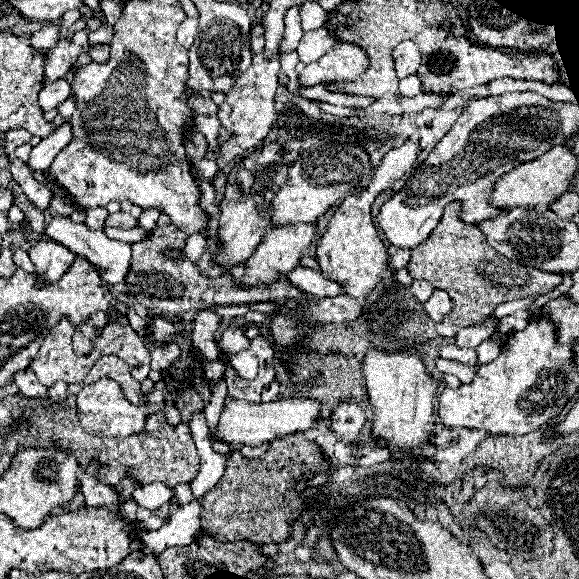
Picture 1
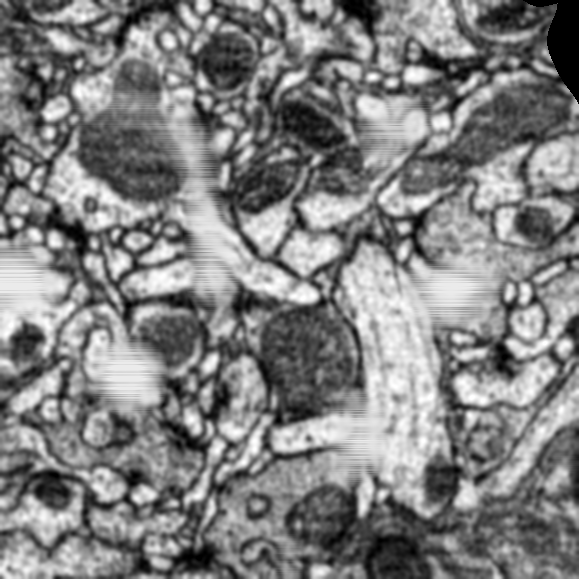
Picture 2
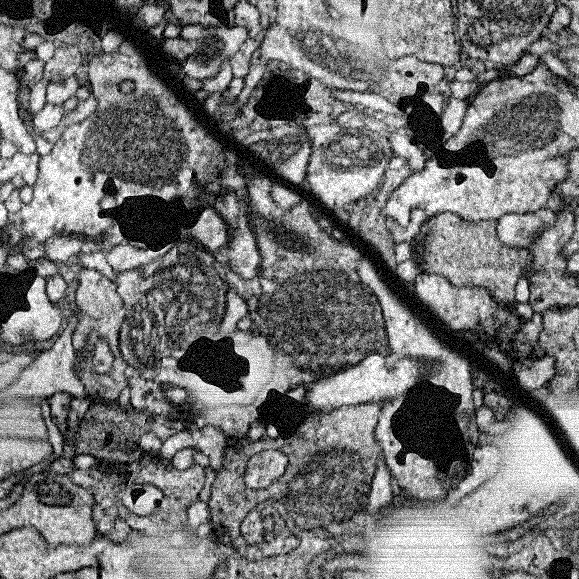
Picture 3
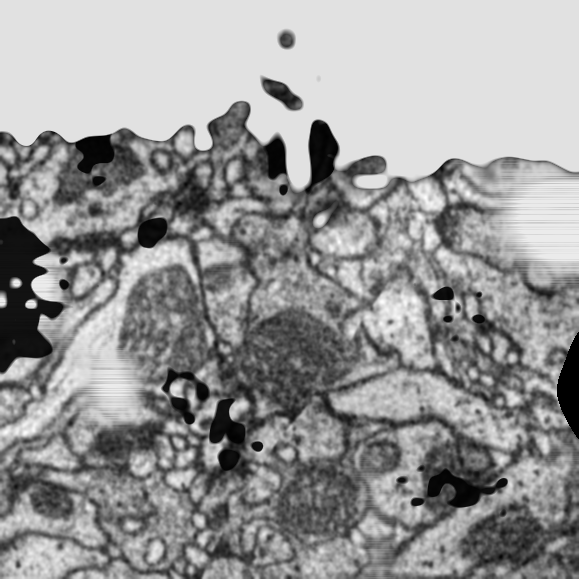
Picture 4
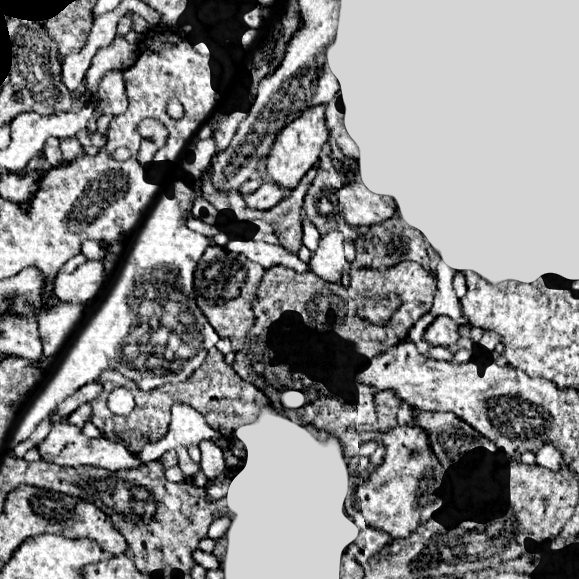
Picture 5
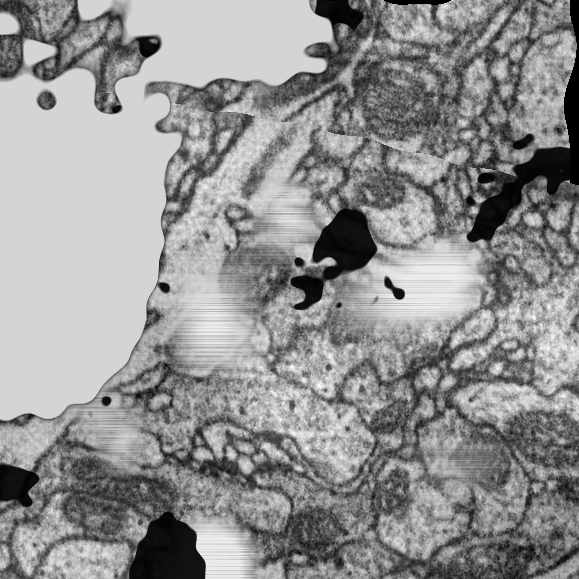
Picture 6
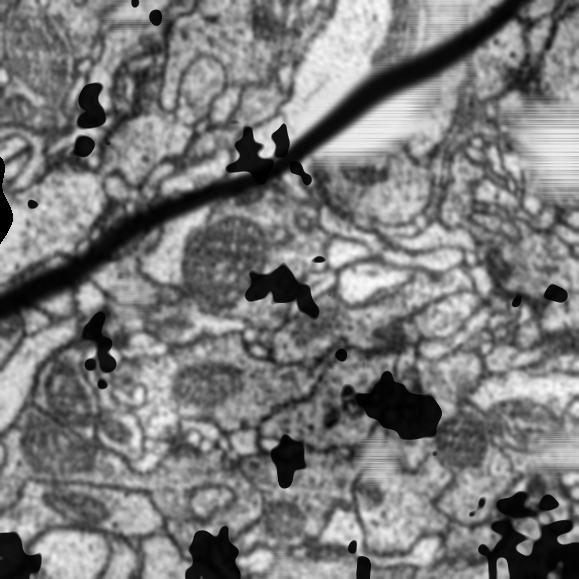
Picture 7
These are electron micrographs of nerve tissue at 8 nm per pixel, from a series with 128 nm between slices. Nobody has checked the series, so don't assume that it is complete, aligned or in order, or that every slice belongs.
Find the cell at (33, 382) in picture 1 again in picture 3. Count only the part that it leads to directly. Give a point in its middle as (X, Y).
(59, 404)

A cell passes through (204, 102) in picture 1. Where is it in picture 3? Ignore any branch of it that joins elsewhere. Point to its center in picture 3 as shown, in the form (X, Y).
(221, 107)

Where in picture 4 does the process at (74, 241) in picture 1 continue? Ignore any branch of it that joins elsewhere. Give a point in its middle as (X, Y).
(217, 252)

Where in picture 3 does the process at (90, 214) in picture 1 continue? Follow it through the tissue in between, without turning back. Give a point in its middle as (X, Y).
(123, 258)

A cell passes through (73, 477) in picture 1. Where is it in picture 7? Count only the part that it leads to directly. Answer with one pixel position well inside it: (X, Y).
(126, 513)

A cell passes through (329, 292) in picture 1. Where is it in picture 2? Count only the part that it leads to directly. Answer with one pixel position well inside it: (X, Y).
(140, 153)

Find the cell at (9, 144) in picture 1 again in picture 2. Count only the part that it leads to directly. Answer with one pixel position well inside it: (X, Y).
(10, 145)

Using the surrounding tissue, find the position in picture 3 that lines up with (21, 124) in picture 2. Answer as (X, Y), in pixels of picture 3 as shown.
(31, 106)

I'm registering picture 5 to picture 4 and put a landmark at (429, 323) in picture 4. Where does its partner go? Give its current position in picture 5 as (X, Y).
(414, 315)

